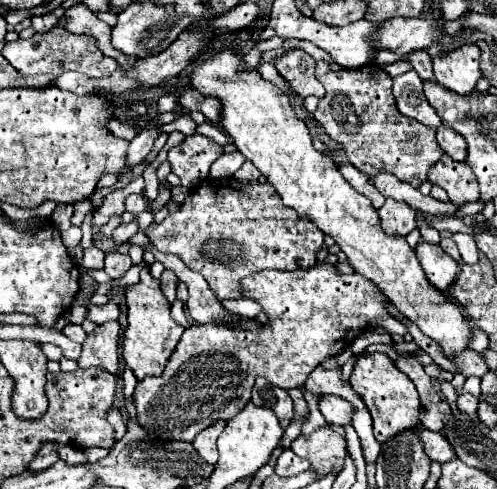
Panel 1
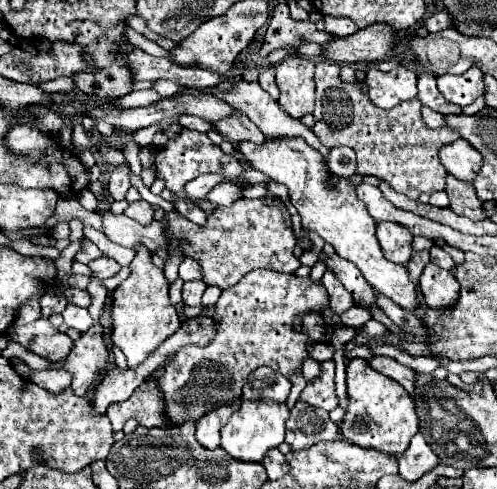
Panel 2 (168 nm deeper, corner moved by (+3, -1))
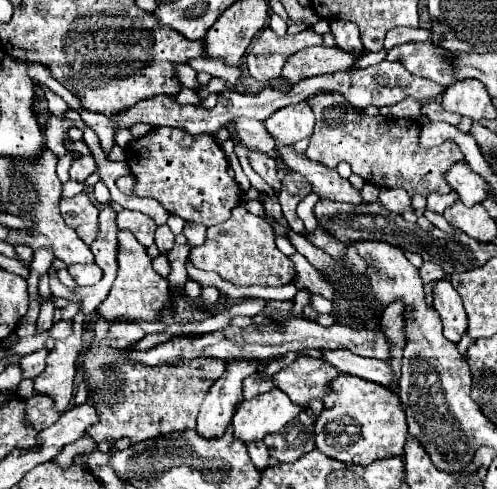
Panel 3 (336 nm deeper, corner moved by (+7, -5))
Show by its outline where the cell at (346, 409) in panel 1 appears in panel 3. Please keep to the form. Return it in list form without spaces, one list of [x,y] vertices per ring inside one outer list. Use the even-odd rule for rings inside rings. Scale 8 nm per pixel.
[[[301,356],[273,378],[277,388],[281,388],[295,404],[307,408],[313,398],[323,400],[325,394],[329,394],[329,384],[335,376],[339,376],[337,368],[325,364],[325,360]]]

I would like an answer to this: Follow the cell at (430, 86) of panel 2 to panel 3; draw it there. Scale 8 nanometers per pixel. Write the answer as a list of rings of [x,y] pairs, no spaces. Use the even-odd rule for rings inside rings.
[[[433,100],[433,102],[429,102],[429,104],[423,104],[421,112],[423,112],[425,116],[429,116],[431,120],[441,120],[441,122],[447,122],[447,124],[453,124],[453,126],[457,126],[457,124],[461,122],[461,116],[447,112],[437,100]]]

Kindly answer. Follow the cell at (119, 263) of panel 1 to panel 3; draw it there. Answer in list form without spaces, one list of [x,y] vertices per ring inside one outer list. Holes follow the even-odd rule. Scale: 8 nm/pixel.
[[[73,264],[73,266],[69,266],[69,274],[75,278],[75,282],[79,286],[93,286],[103,278],[103,272],[97,264],[87,264],[87,266]]]

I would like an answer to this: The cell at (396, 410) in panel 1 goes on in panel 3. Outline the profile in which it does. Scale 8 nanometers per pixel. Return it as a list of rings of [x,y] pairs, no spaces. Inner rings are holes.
[[[339,374],[331,382],[331,392],[323,398],[323,414],[315,420],[315,432],[315,444],[323,454],[351,464],[403,456],[409,434],[399,396],[385,386],[349,374]]]

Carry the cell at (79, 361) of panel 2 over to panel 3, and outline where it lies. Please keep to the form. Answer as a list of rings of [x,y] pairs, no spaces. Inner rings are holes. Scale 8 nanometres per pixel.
[[[81,330],[65,340],[57,340],[55,348],[49,354],[47,368],[41,376],[35,378],[35,390],[49,394],[55,400],[55,408],[65,412],[71,406],[73,398],[73,380],[77,370],[77,358],[83,352]]]

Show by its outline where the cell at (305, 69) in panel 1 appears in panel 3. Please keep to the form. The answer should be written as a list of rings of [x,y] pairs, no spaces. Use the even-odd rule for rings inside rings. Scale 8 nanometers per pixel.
[[[305,100],[305,102],[283,106],[277,112],[273,112],[267,118],[265,128],[275,138],[277,144],[295,144],[301,138],[313,134],[313,124],[315,124],[313,110]]]

